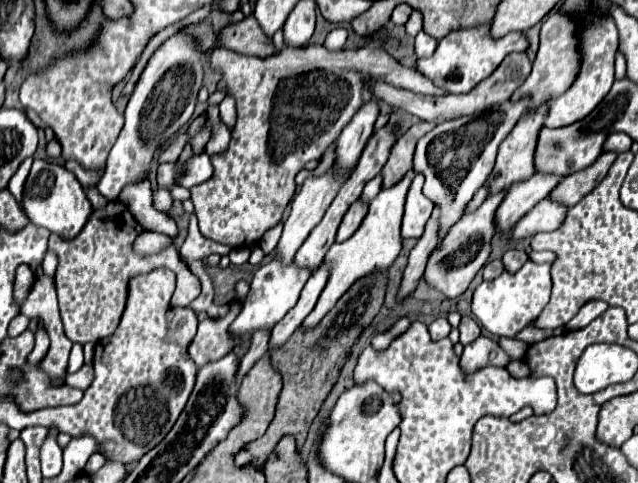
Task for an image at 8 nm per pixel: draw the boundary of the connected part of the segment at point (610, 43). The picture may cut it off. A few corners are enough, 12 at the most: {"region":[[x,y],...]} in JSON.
{"region":[[585,18],[583,64],[545,126],[583,120],[611,90],[613,18]]}

